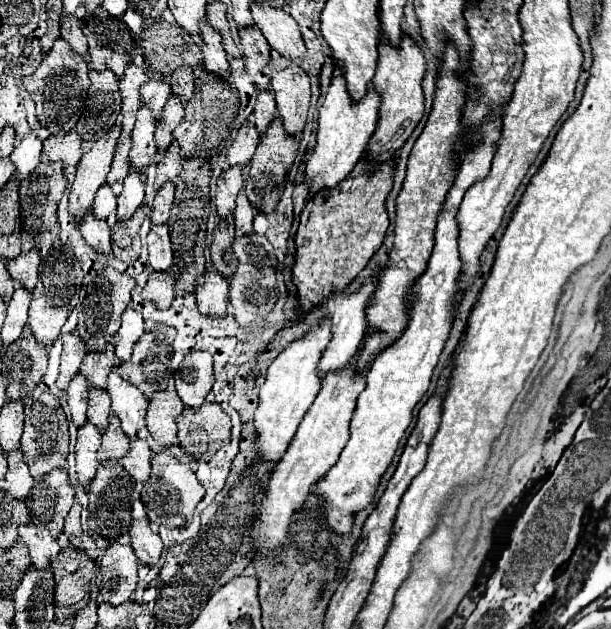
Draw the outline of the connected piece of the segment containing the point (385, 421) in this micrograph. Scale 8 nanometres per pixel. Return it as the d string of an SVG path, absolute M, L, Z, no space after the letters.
M501 118L489 120L481 126L481 134L485 136L481 144L473 146L471 152L467 152L465 160L461 162L461 168L457 170L457 176L445 196L441 214L437 216L437 228L435 228L435 248L429 258L425 274L415 282L413 286L413 306L411 306L411 320L407 330L399 340L395 340L393 346L385 348L381 356L375 358L371 370L367 372L367 388L359 394L357 408L351 418L351 438L347 446L341 450L337 464L327 472L325 478L317 482L315 494L323 500L325 508L325 520L327 526L335 534L349 534L353 528L353 516L359 510L365 510L375 496L375 490L391 466L391 460L395 456L395 450L399 446L399 440L403 438L405 430L411 424L413 408L423 398L423 394L429 388L433 368L439 360L439 354L447 342L451 324L453 324L453 304L455 304L455 292L457 292L457 276L461 272L461 260L457 250L457 222L455 214L459 210L459 204L463 200L463 194L469 190L469 186L477 180L483 180L485 174L489 174L493 150L497 144L497 138L501 136Z

